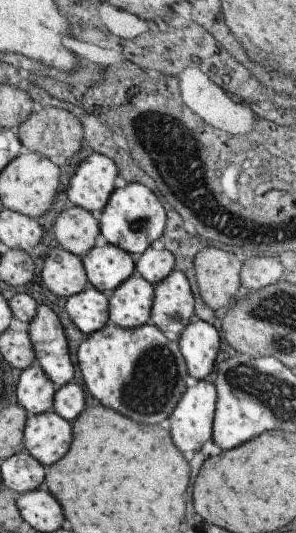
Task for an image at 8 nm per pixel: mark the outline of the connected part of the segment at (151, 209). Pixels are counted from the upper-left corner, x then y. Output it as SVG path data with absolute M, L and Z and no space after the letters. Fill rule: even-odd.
M131 183L121 189L116 188L97 218L100 233L108 242L120 246L134 257L142 255L155 240L163 236L167 222L161 201L150 188L141 183Z

